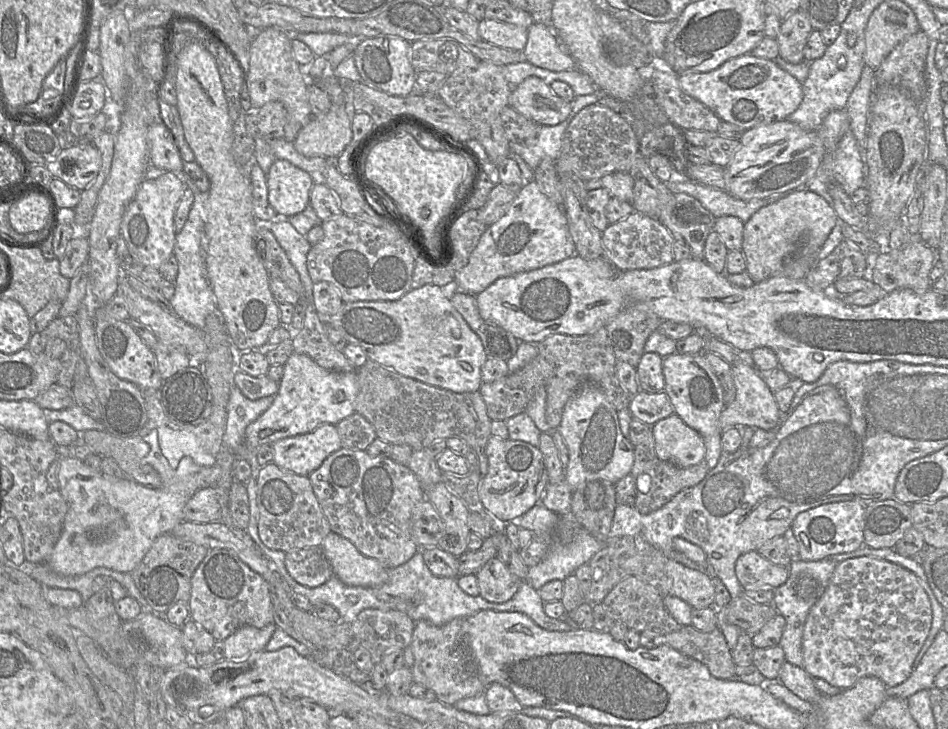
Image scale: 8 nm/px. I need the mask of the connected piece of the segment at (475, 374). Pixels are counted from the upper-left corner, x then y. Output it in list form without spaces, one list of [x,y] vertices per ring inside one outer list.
[[[427,284],[411,289],[395,301],[357,301],[344,303],[337,313],[324,317],[348,343],[360,346],[368,359],[399,374],[455,393],[476,392],[483,381],[481,367],[487,359],[480,338],[471,330],[440,286]]]

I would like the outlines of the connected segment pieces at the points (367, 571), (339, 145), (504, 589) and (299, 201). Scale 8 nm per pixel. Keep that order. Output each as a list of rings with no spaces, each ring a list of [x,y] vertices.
[[[330,532],[320,545],[333,573],[346,585],[375,587],[388,578],[388,568],[362,555],[348,539]]]
[[[351,96],[343,105],[332,105],[323,116],[312,117],[294,140],[295,149],[308,158],[336,159],[352,140],[351,121],[356,111]]]
[[[496,557],[488,560],[475,575],[479,596],[493,603],[510,600],[523,581]]]
[[[276,159],[266,174],[268,202],[276,213],[291,217],[309,205],[313,177],[286,160]]]

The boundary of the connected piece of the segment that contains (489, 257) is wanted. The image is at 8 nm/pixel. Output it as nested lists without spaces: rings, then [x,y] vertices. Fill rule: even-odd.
[[[532,180],[522,186],[506,213],[489,226],[454,281],[463,291],[477,295],[497,279],[555,264],[577,253],[567,216]]]

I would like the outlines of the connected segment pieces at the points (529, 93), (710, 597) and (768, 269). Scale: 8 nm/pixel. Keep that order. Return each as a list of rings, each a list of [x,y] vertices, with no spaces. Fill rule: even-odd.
[[[527,77],[511,90],[509,104],[526,118],[541,125],[558,125],[571,113],[571,103],[558,96],[543,79]]]
[[[668,559],[665,574],[671,579],[670,594],[687,602],[693,609],[714,607],[715,586],[707,573],[688,568]]]
[[[806,187],[789,192],[779,200],[760,208],[744,223],[741,251],[746,259],[746,272],[750,274],[754,283],[781,274],[784,260],[798,247],[803,238],[806,240],[806,247],[816,250],[816,260],[818,260],[819,249],[838,222],[840,221],[832,205],[815,192],[808,190]]]

